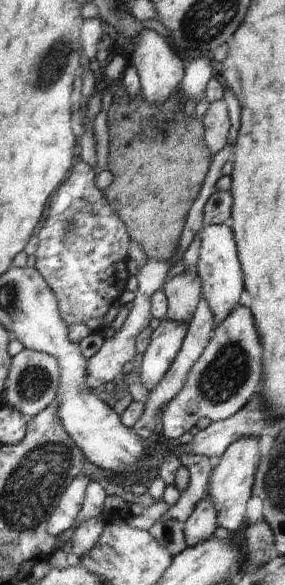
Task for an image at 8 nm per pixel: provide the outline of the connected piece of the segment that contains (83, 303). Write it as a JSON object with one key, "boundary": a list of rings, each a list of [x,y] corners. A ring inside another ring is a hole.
{"boundary":[[[81,160],[54,198],[50,199],[47,218],[38,229],[35,267],[49,282],[57,297],[62,322],[66,323],[70,342],[80,342],[88,334],[104,328],[106,313],[125,289],[129,278],[126,271],[129,236],[124,222],[110,212],[106,200],[94,186],[94,170]]]}

